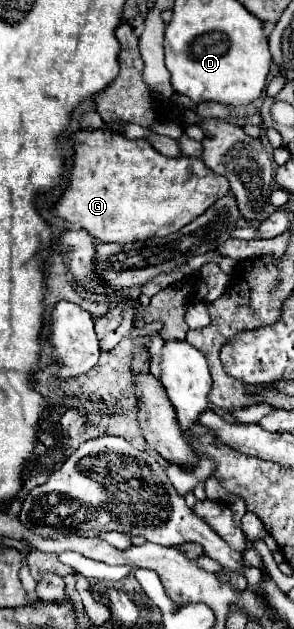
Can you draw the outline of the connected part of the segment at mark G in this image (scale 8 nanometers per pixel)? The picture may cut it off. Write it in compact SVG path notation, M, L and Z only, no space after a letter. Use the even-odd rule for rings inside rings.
M110 128L102 130L80 130L70 136L74 150L74 164L70 168L70 186L58 198L54 212L70 224L80 224L88 234L102 242L134 242L150 236L174 234L194 218L204 214L218 198L230 192L230 182L224 176L206 170L198 158L166 158L156 152L146 140L128 140Z

